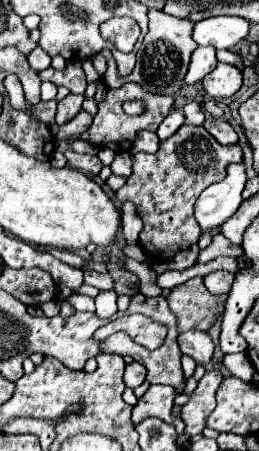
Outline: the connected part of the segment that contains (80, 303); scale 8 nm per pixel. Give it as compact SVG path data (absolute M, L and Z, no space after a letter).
M73 293L73 295L69 295L69 297L61 297L59 301L61 301L61 303L69 303L77 312L95 312L94 298L81 295L81 293Z

